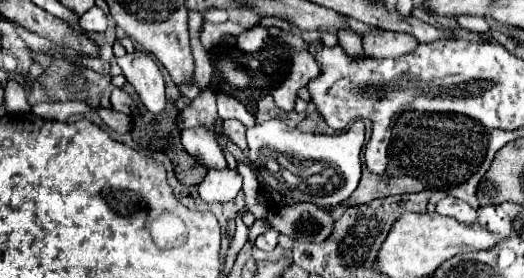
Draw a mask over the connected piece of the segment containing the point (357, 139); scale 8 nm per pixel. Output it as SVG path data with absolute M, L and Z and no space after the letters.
M264 121L246 131L250 159L258 167L262 179L270 189L278 189L284 197L294 201L306 201L334 209L342 205L358 187L362 177L360 151L364 147L364 125L354 123L346 133L340 135L314 135L300 133L288 127L284 121Z

